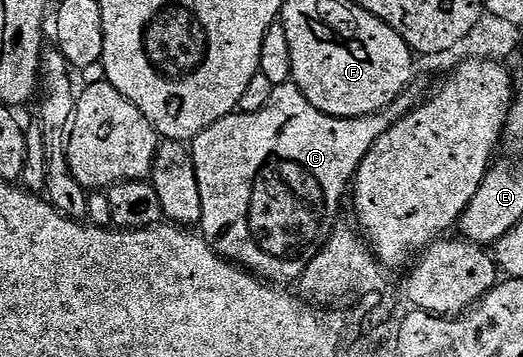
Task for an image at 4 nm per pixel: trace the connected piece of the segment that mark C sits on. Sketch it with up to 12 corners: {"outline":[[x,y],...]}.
{"outline":[[292,82],[194,137],[200,234],[301,281],[368,150],[418,107],[316,110]]}

